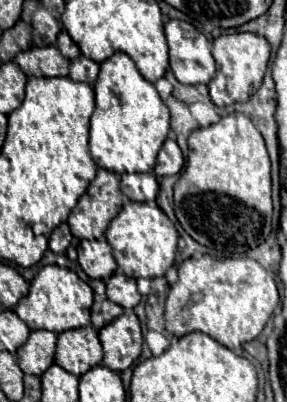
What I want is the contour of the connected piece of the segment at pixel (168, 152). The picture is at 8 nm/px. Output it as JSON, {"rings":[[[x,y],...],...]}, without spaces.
{"rings":[[[168,138],[162,146],[162,150],[158,152],[158,158],[156,158],[156,166],[154,166],[154,174],[158,178],[162,176],[174,176],[182,170],[184,166],[184,156],[182,156],[182,150],[178,148],[176,140]]]}

